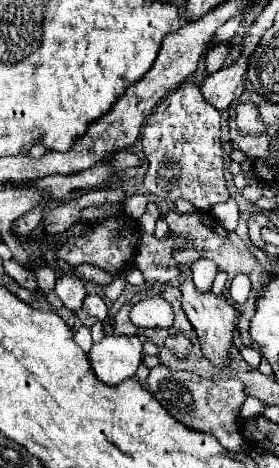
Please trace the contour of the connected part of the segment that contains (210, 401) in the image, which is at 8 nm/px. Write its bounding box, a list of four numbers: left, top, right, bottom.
[147,366,247,452]

